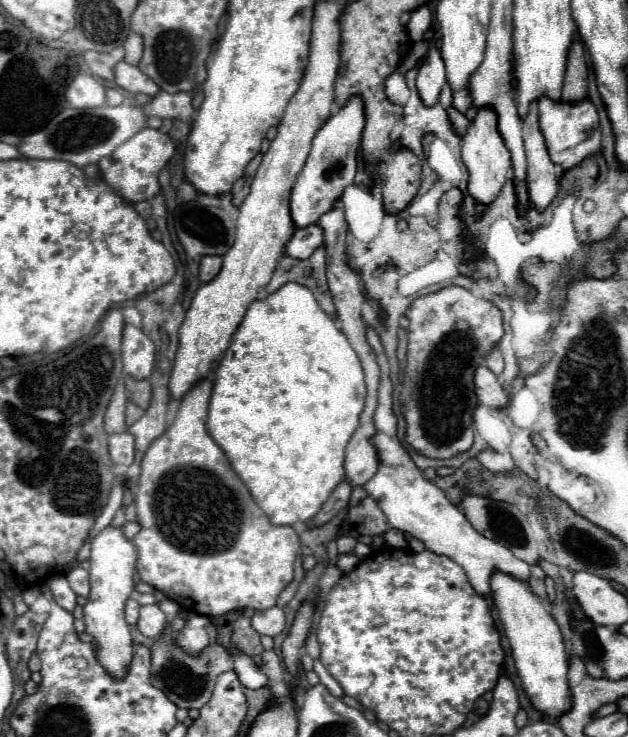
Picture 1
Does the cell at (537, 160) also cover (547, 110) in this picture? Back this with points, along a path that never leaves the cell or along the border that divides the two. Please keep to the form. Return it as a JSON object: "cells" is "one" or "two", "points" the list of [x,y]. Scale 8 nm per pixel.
{"cells":"two","points":[[537,102],[539,127],[544,136],[550,159],[552,163],[562,167],[566,173]]}

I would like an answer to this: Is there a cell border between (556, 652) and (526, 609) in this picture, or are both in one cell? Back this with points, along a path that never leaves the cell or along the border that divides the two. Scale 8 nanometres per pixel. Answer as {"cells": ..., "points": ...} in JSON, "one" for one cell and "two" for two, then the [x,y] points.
{"cells":"one","points":[[558,649]]}

